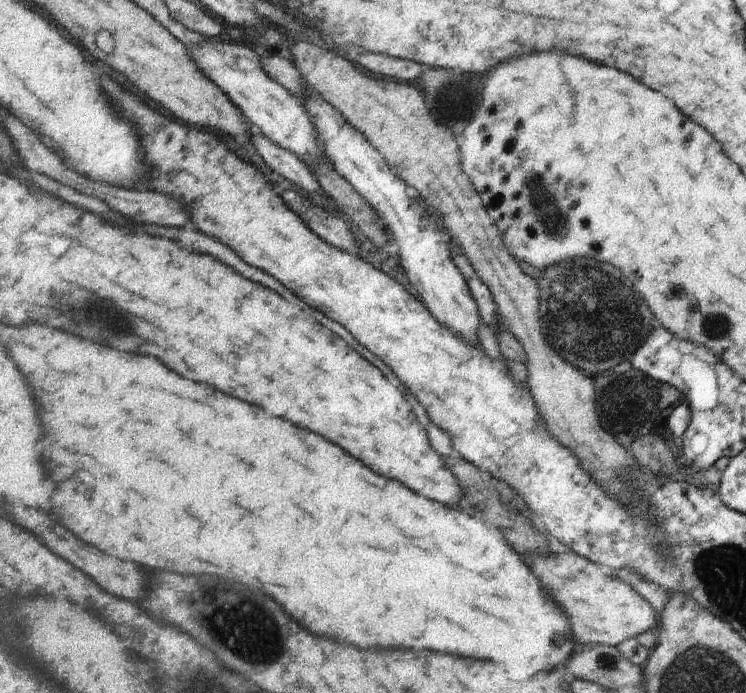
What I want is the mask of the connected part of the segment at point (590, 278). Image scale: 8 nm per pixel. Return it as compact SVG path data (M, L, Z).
M573 258L545 270L545 276L539 280L543 288L541 318L547 342L563 360L569 360L569 364L589 374L631 360L653 328L651 310L645 300L641 300L631 282L615 270L617 268L597 260Z

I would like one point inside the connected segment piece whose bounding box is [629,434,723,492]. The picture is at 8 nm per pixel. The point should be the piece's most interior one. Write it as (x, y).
(650, 453)

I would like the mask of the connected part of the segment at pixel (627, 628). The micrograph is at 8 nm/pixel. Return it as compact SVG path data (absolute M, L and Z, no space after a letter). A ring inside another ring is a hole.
M571 550L557 552L555 556L525 556L531 564L541 582L545 582L545 588L551 590L555 600L565 608L575 644L587 646L617 646L627 638L635 638L637 634L643 634L647 630L655 632L659 626L659 612L647 604L627 582L619 580L617 576L611 576L605 568L589 562L581 554L575 554Z

